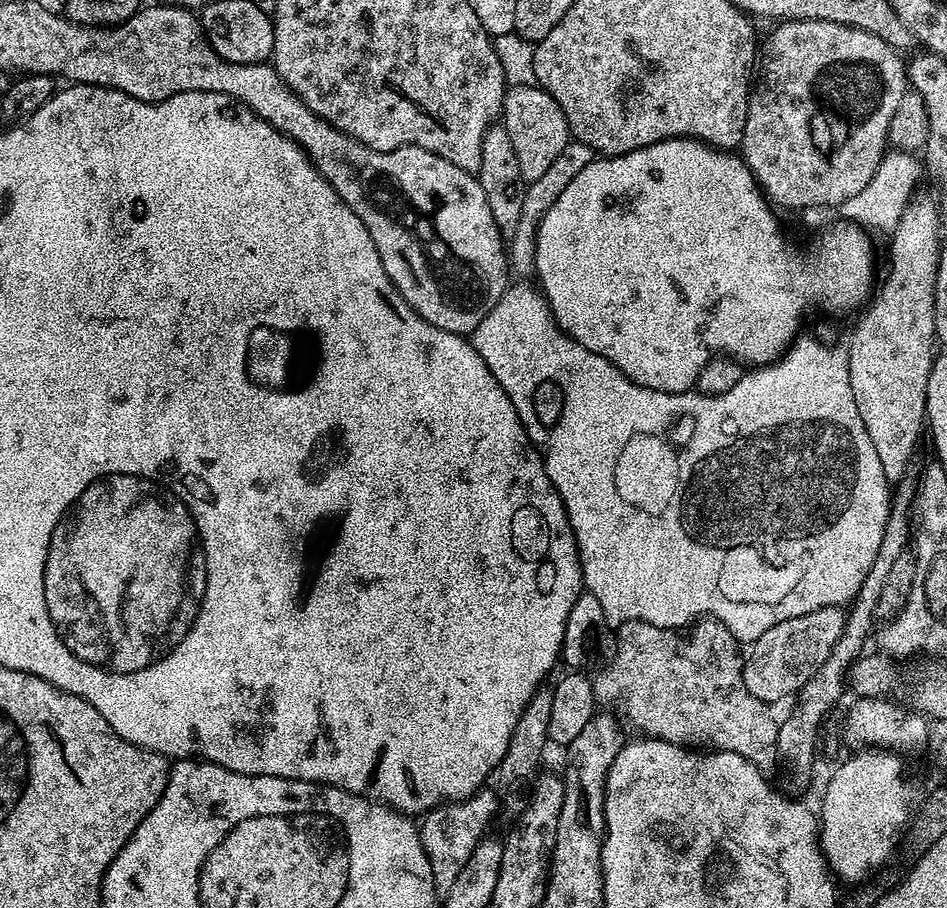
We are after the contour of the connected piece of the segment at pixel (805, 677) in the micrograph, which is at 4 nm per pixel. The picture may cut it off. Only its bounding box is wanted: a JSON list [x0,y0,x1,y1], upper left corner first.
[744,607,846,706]

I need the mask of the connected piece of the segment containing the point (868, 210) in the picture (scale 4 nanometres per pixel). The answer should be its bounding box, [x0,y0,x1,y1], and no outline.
[840,149,924,234]

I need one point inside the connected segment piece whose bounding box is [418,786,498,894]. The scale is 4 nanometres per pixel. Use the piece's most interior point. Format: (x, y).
(449, 832)

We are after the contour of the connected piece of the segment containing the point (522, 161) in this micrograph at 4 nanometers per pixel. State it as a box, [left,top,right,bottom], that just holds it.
[502,82,570,182]

